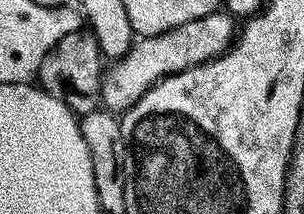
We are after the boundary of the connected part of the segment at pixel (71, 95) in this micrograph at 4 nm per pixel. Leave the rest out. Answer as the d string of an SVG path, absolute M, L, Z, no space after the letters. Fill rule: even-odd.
M81 30L70 34L70 38L62 38L62 42L46 54L46 62L42 62L40 67L38 84L75 112L77 117L83 118L101 111L105 75L106 57L100 52L99 42L91 31Z

